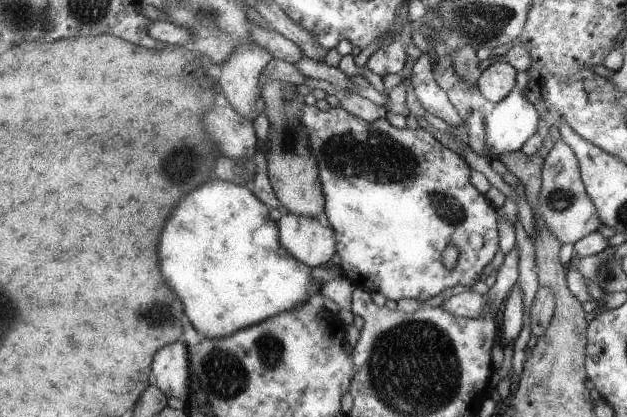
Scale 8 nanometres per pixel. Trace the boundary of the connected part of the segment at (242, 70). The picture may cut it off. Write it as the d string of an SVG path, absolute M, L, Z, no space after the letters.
M253 43L243 44L232 52L227 62L216 66L211 73L219 87L221 87L221 93L224 94L229 105L241 117L252 122L258 116L257 111L255 111L255 103L257 103L257 99L260 97L260 75L265 66L273 58L269 50L265 49L265 47Z

